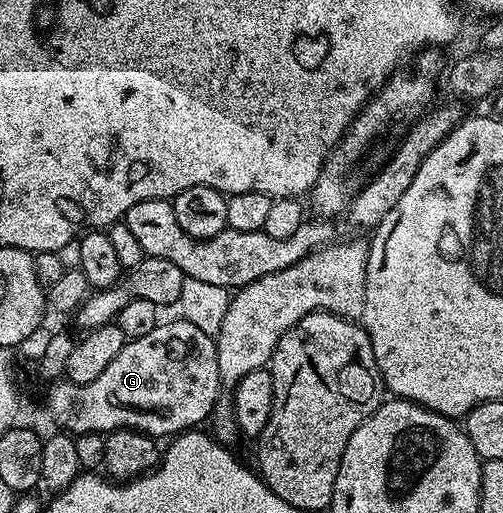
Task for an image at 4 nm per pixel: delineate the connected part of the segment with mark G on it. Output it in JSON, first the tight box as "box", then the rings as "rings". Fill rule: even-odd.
{"box":[48,317,222,437],"rings":[[[176,317],[173,323],[157,323],[146,337],[129,339],[124,344],[122,353],[106,365],[106,370],[99,377],[94,377],[86,385],[56,381],[48,391],[48,411],[56,418],[57,428],[73,436],[98,431],[141,431],[144,435],[175,437],[181,431],[196,429],[200,423],[211,416],[216,407],[216,400],[221,398],[222,384],[218,373],[218,353],[216,340],[211,335],[202,333],[198,325],[190,325],[183,317]]]}

